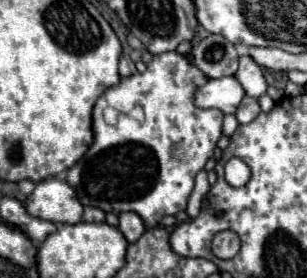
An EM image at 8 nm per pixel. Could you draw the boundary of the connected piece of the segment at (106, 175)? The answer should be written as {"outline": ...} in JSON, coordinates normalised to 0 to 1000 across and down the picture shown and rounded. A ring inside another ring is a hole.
{"outline":[[[554,183],[502,198],[476,263],[404,277],[384,306],[345,320],[300,399],[306,507],[254,594],[228,601],[215,622],[215,658],[254,694],[267,737],[300,737],[339,766],[371,773],[436,759],[482,824],[515,817],[534,773],[573,773],[580,759],[599,759],[632,680],[638,622],[664,608],[671,579],[697,558],[704,507],[723,493],[730,406],[710,392],[645,392],[632,378],[632,327],[671,291],[671,270],[658,270],[606,198]],[[345,385],[371,385],[391,406],[378,450],[345,450]]]}

